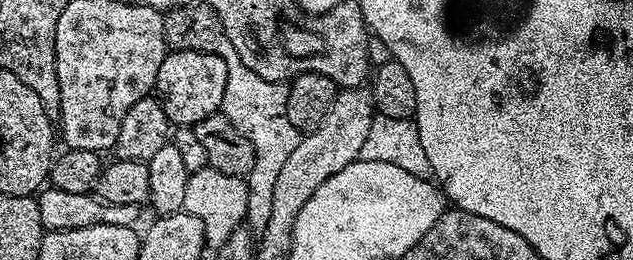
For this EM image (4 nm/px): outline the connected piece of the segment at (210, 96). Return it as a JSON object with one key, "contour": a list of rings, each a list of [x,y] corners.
{"contour":[[[173,50],[165,56],[165,60],[161,60],[161,72],[157,72],[154,93],[172,127],[193,128],[210,114],[220,113],[225,96],[227,61],[223,54],[192,50]]]}

